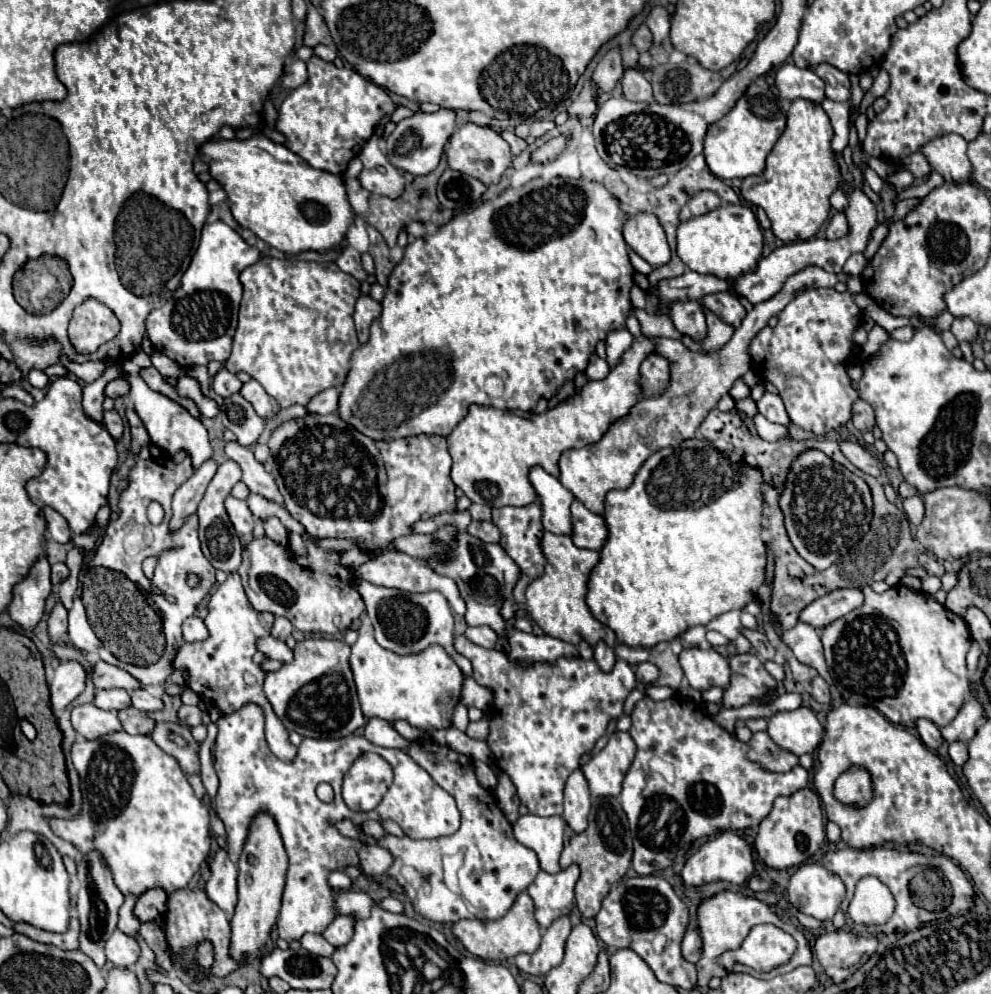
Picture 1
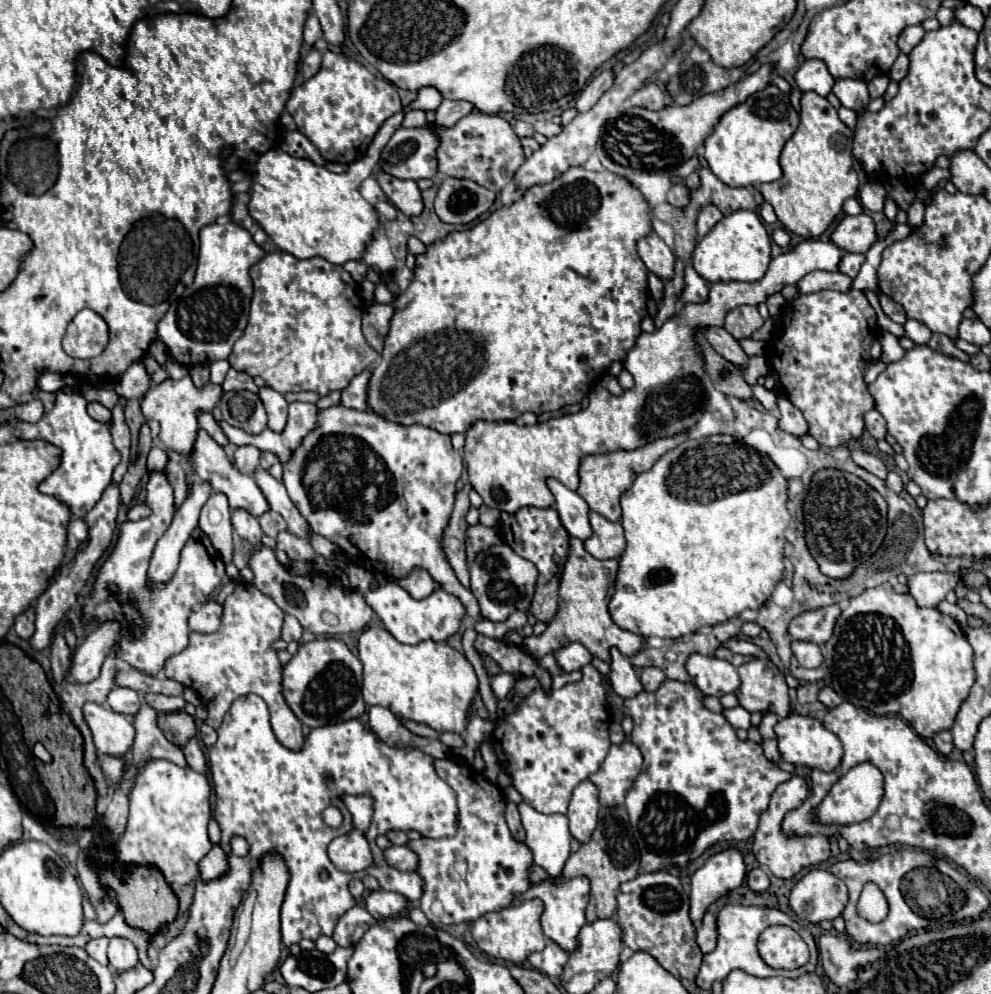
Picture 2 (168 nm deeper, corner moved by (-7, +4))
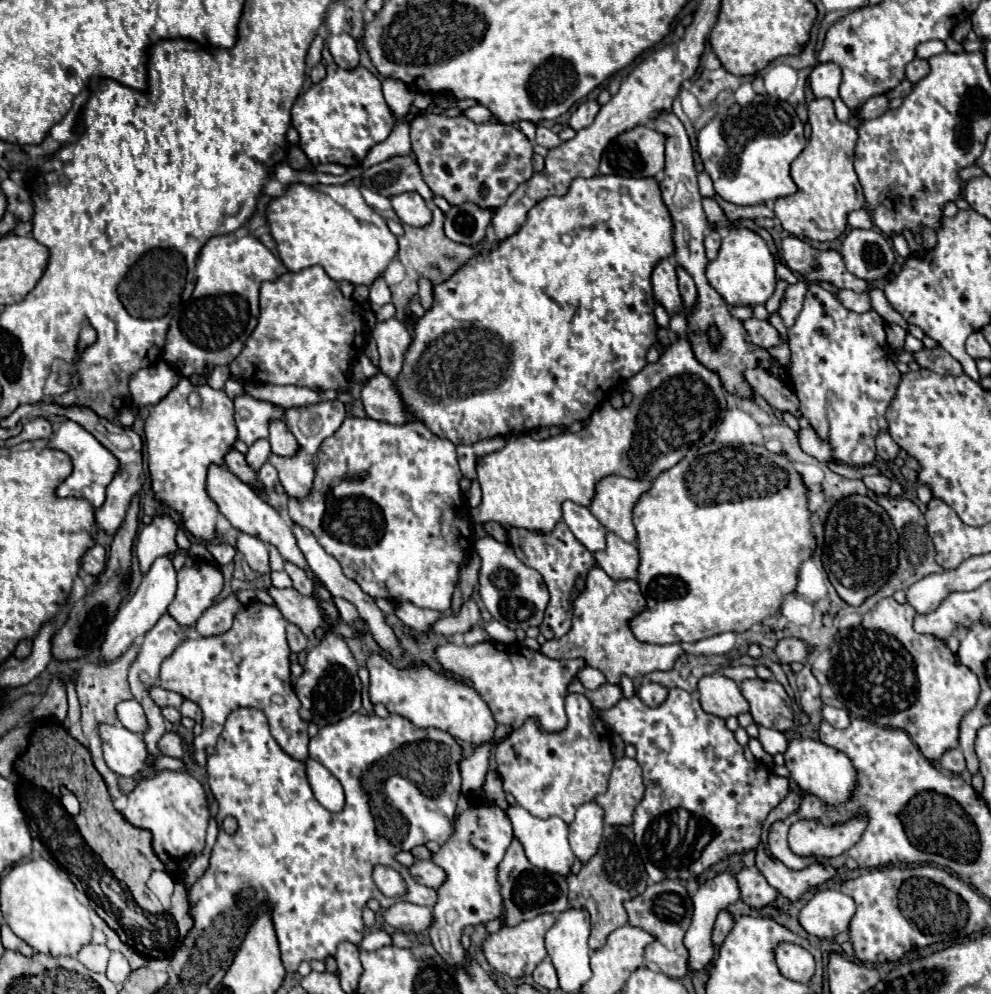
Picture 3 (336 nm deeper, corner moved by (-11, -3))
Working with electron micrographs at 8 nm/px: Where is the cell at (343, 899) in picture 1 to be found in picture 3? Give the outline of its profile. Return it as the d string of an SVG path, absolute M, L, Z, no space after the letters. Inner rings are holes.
M400 901L384 911L384 921L404 933L422 933L432 925L432 909Z

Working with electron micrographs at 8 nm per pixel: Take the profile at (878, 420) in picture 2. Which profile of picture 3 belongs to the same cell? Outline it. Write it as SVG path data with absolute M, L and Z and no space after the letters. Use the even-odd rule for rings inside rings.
M880 433L876 437L876 449L878 449L878 455L884 461L894 461L898 457L898 453L900 453L898 443L894 443L894 439L888 433Z

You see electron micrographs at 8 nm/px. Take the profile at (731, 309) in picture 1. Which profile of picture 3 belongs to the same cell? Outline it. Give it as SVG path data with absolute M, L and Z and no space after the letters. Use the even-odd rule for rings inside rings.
M752 317L752 319L744 321L744 329L746 329L748 341L758 347L770 349L770 347L780 345L780 335L768 321L760 321L760 319Z

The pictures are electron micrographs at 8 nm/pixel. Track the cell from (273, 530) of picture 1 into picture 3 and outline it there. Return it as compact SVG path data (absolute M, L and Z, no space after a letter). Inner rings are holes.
M286 563L284 571L290 575L292 587L294 587L298 593L302 593L302 595L312 595L312 591L314 591L312 581L308 579L308 575L306 575L300 567L296 567L296 565L292 565L292 563Z

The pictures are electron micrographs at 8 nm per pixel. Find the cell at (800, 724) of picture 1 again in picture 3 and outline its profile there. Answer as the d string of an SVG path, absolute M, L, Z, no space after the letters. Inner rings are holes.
M794 739L794 741L790 741L790 745L784 753L784 759L786 759L786 767L792 775L792 779L796 781L796 785L800 787L800 791L816 795L818 801L824 805L832 807L832 805L846 803L858 785L856 769L852 765L852 761L844 753L840 753L820 741Z

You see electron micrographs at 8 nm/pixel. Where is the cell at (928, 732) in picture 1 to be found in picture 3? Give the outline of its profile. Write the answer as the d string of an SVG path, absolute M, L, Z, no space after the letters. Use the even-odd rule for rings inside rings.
M960 747L946 751L946 753L942 755L942 759L940 759L940 765L942 765L946 771L962 773L962 771L966 769L966 761L964 761L964 755L962 755Z

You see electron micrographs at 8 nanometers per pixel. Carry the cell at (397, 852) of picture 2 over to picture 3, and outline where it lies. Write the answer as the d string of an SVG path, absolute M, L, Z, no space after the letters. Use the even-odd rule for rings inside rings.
M416 861L412 867L410 867L410 873L412 877L426 885L426 887L432 887L432 889L438 889L444 881L446 881L446 873L444 869L440 869L436 863L432 861Z

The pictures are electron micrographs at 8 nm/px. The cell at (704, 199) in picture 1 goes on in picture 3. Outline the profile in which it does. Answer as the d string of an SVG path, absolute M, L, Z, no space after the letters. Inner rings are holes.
M710 231L708 237L704 239L704 245L706 245L706 255L708 255L708 259L710 259L710 261L716 259L716 253L718 253L718 249L720 249L720 235L718 235L718 231Z

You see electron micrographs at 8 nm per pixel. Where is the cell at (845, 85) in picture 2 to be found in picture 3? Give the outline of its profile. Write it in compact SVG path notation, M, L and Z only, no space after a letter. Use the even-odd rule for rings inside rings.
M876 95L872 99L868 99L862 107L860 107L860 115L864 119L874 119L874 117L880 117L888 111L888 105L890 105L890 99L886 95Z

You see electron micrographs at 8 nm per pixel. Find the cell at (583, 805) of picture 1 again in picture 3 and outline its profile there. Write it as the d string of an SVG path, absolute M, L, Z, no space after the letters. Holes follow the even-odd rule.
M584 803L576 811L576 819L570 825L570 847L582 863L588 863L590 857L598 851L604 825L602 815L604 811L598 803Z

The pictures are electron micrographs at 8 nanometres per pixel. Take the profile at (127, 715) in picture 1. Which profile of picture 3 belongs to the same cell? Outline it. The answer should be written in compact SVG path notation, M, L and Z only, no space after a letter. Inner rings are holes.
M164 733L158 741L158 749L162 755L168 755L168 757L174 757L174 759L180 759L184 755L184 749L182 749L182 739L178 737L178 733Z

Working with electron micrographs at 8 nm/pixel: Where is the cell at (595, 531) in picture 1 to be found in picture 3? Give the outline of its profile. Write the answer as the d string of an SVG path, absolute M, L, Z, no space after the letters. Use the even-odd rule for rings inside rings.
M608 533L606 541L608 541L606 549L594 553L598 565L614 581L622 581L622 579L628 579L628 577L636 579L638 577L638 565L640 565L638 547L634 543L622 541L614 533Z

